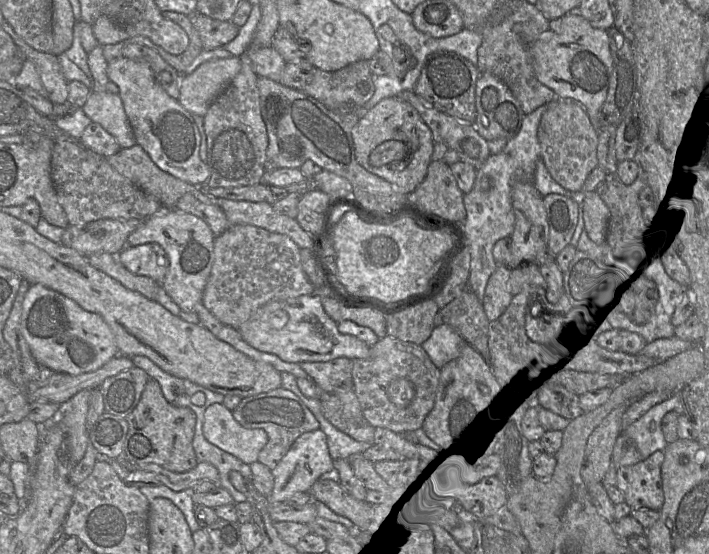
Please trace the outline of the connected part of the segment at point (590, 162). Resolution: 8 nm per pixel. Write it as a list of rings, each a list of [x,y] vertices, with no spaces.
[[[555,98],[543,113],[537,137],[541,148],[541,159],[551,177],[570,192],[578,192],[589,174],[598,166],[598,135],[581,103],[572,99]]]

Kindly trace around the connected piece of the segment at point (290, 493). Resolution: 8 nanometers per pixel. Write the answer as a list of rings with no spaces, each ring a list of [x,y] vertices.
[[[321,429],[302,434],[272,470],[275,484],[270,495],[271,504],[288,503],[297,493],[309,492],[318,479],[333,469],[334,460],[329,453],[326,434]]]

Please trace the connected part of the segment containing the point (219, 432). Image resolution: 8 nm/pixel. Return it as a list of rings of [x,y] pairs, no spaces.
[[[223,404],[207,408],[204,434],[211,444],[249,465],[258,461],[259,452],[268,441],[265,430],[243,427],[236,420],[234,411]]]

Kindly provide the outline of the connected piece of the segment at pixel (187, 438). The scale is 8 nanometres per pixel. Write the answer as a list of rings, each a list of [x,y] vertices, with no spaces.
[[[150,379],[146,384],[141,399],[126,417],[129,425],[126,437],[124,458],[130,463],[158,464],[176,473],[183,473],[195,468],[199,463],[194,448],[197,416],[188,408],[171,405],[164,397],[160,384]]]

